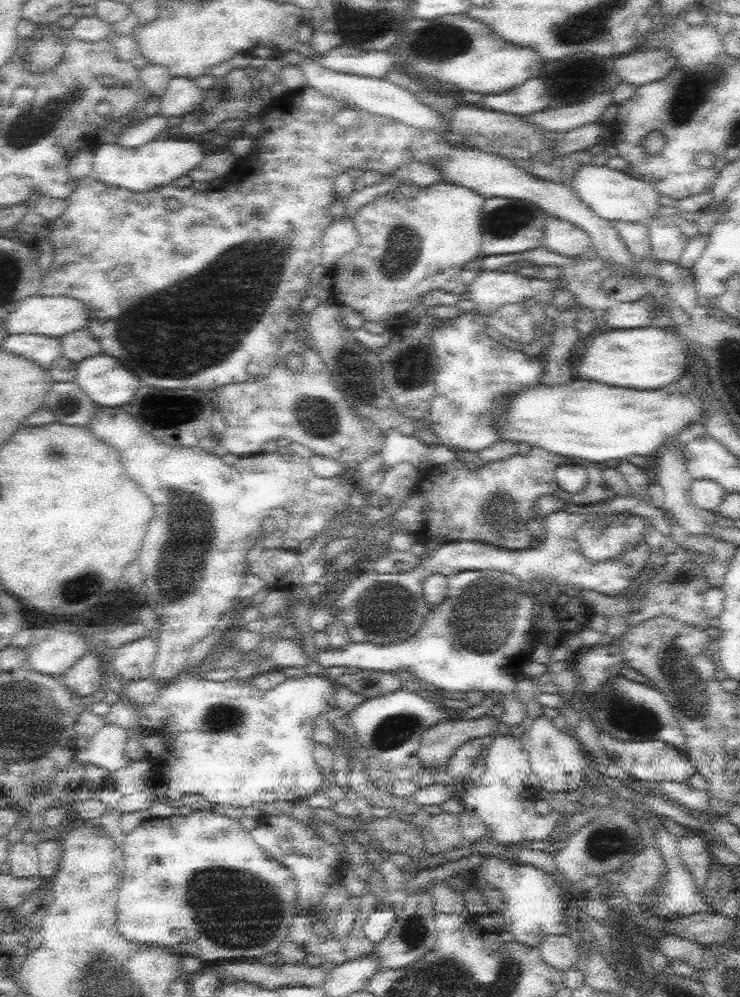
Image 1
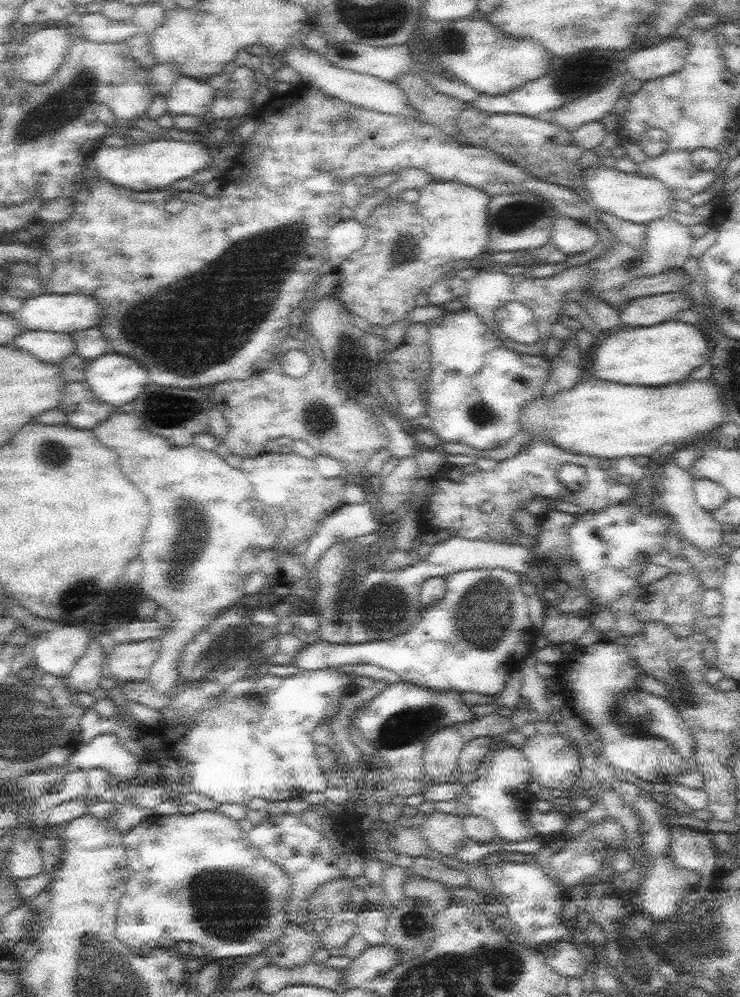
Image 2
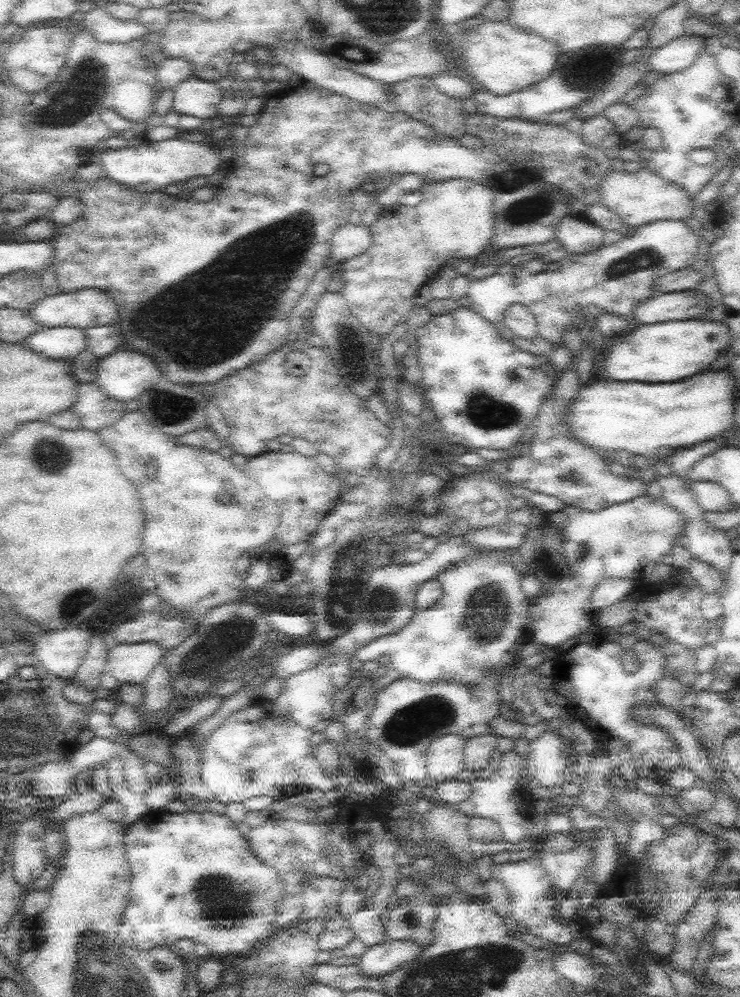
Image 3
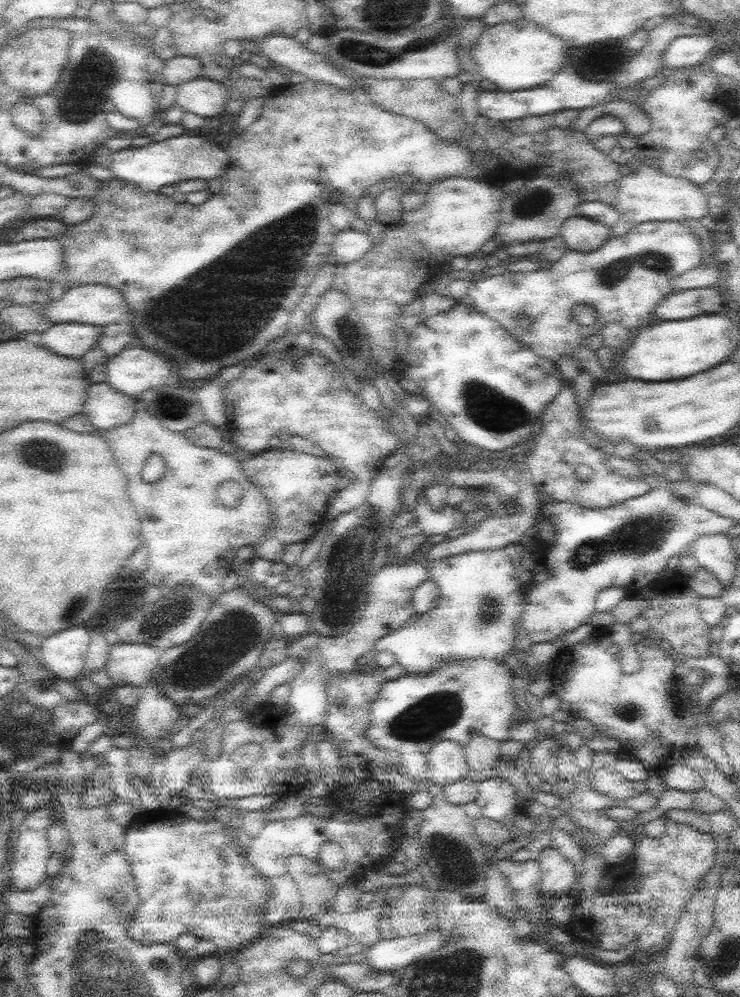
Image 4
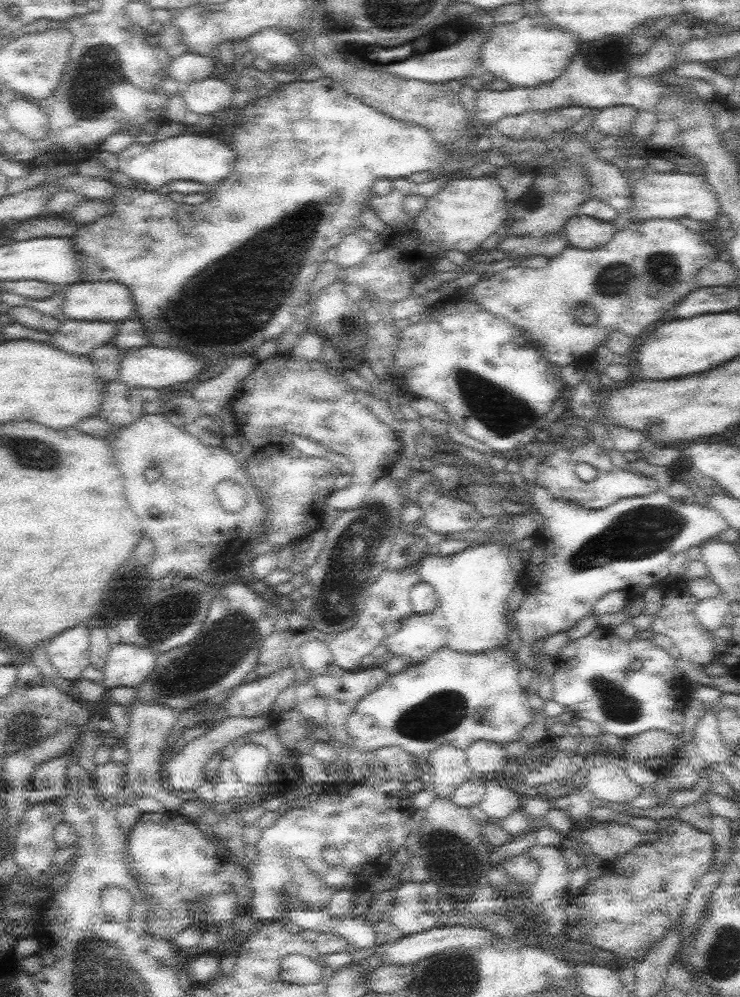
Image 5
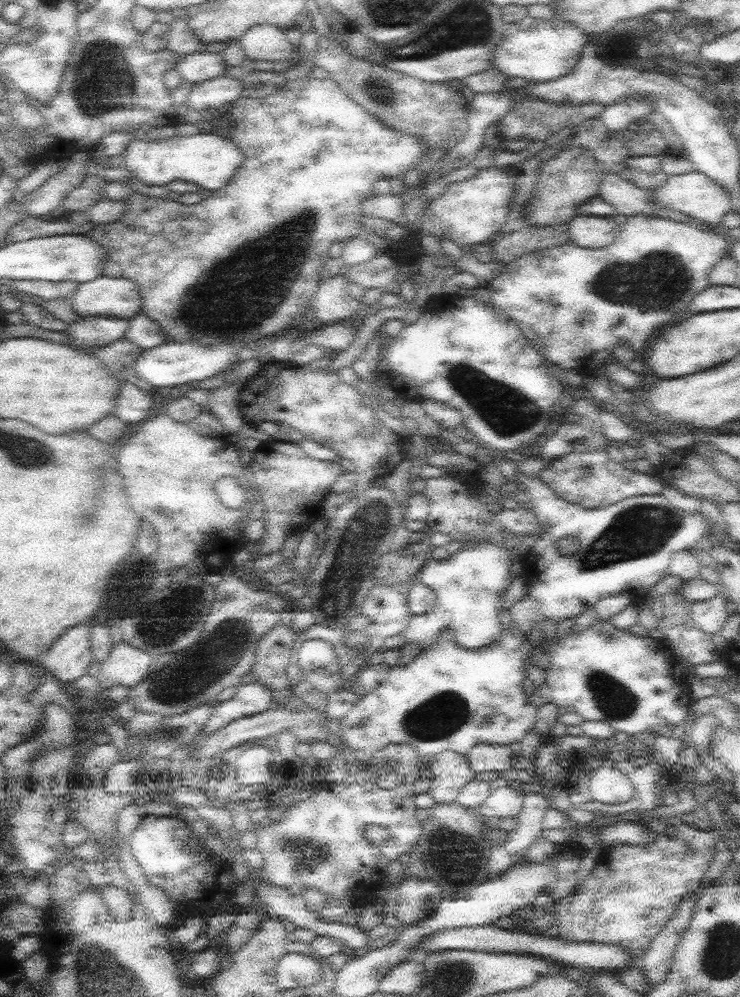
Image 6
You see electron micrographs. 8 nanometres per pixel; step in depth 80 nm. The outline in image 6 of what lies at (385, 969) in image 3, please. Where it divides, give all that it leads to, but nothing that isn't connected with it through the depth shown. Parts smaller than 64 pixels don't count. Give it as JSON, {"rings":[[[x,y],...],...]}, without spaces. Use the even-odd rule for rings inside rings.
{"rings":[[[494,924],[480,927],[464,927],[446,931],[440,931],[430,935],[420,943],[418,949],[410,953],[412,960],[424,960],[426,956],[442,950],[474,950],[478,953],[514,953],[516,955],[536,955],[536,957],[550,958],[557,960],[566,966],[583,968],[592,968],[596,971],[614,970],[614,968],[626,968],[632,956],[626,948],[618,948],[612,944],[596,944],[596,942],[568,942],[560,938],[548,938],[542,934],[526,934],[526,932],[512,932],[506,928],[498,928]]]}

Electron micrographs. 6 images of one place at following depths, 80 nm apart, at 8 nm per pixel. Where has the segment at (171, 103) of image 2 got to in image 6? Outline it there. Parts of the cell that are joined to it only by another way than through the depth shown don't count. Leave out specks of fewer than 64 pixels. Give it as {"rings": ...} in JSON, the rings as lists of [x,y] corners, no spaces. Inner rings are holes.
{"rings":[[[219,76],[192,85],[189,95],[189,108],[198,110],[214,110],[240,99],[244,93],[242,82],[230,76]]]}

